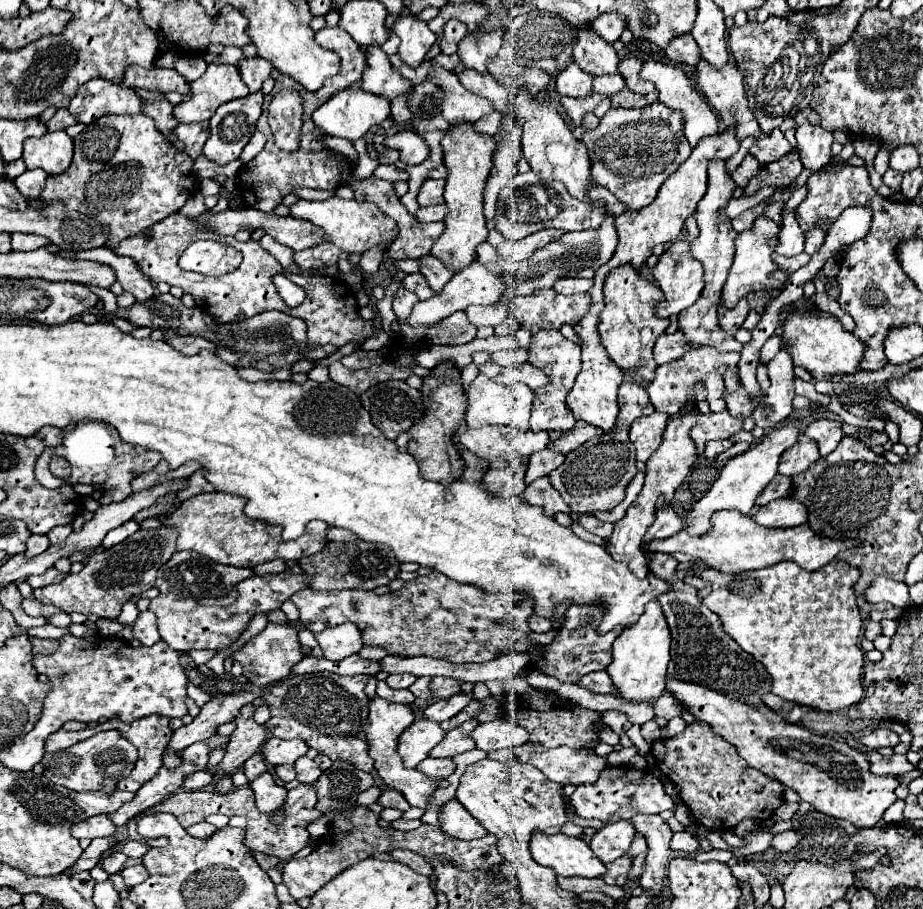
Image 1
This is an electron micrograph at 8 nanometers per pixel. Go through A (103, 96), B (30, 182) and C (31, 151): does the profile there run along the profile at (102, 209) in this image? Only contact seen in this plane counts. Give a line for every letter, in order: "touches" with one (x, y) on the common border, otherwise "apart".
A: touches (113, 114)
B: touches (44, 186)
C: touches (70, 163)

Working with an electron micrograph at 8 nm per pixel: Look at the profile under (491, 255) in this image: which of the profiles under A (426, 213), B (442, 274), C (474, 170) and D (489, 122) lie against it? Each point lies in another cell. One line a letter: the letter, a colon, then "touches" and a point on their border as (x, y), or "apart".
A: apart
B: apart
C: touches (476, 248)
D: apart

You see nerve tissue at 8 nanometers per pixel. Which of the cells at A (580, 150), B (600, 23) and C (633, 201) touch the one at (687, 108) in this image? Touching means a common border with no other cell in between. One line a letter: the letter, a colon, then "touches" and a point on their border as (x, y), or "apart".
A: apart
B: apart
C: touches (681, 121)

